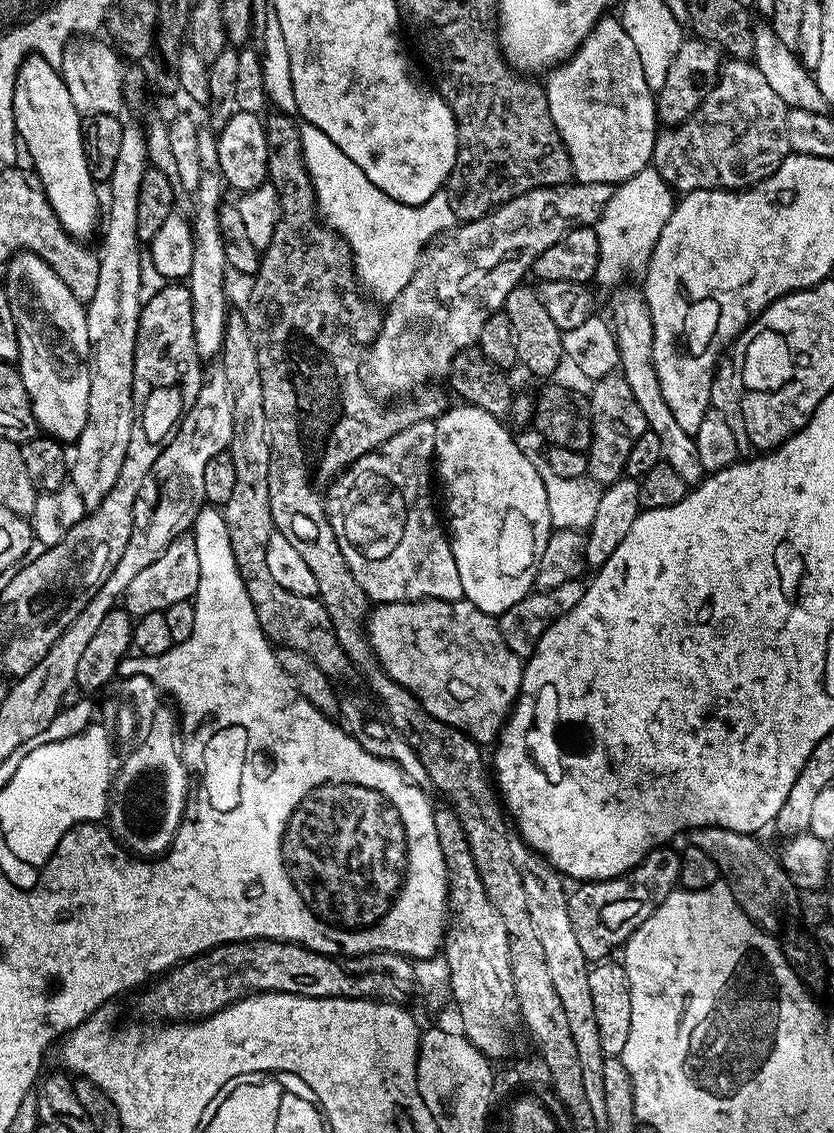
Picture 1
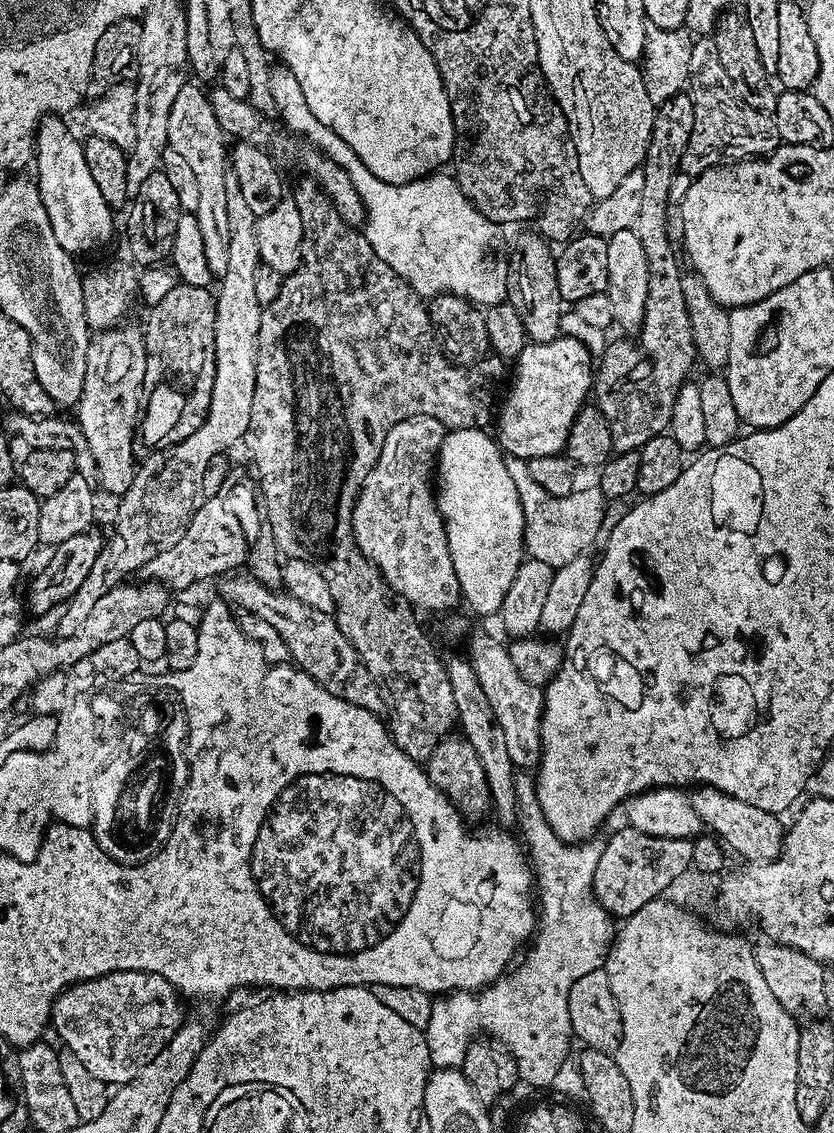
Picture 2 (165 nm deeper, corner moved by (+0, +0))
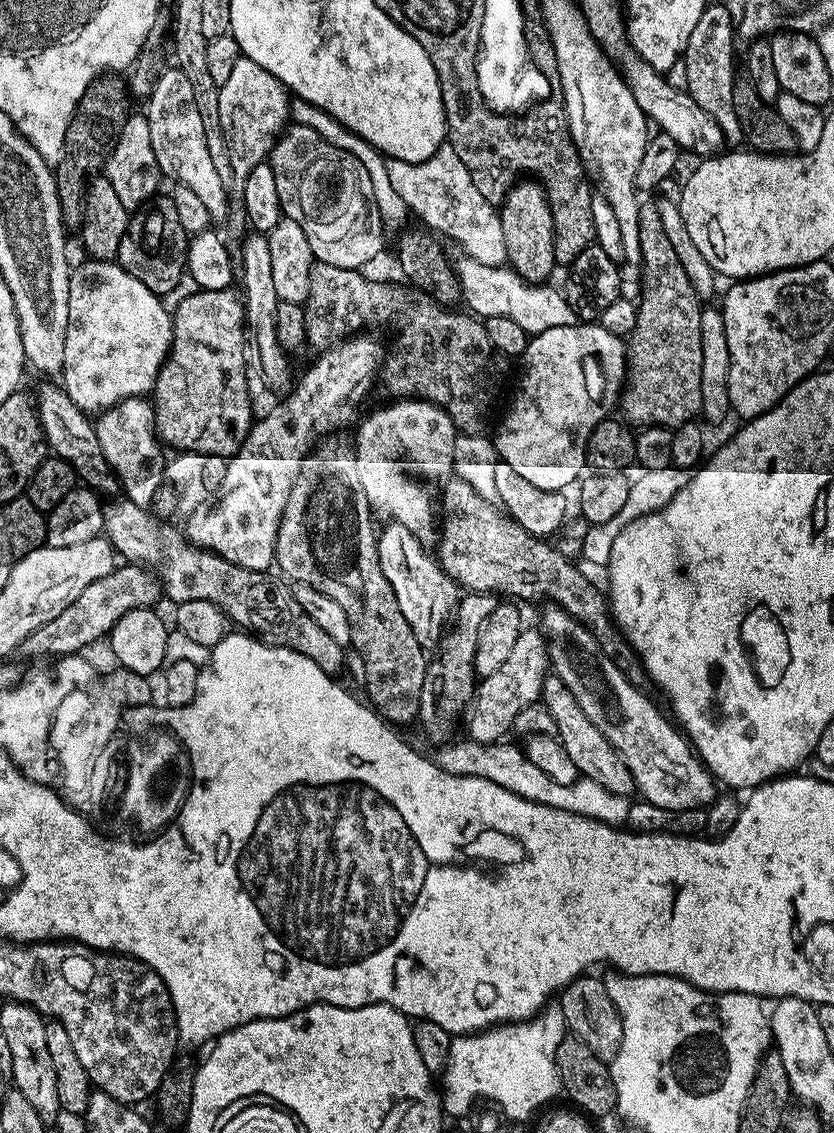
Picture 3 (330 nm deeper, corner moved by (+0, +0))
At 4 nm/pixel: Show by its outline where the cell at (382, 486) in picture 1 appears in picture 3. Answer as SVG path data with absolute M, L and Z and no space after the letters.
M400 398L388 403L392 404L374 409L356 432L354 451L362 486L369 505L377 513L385 512L428 546L432 539L432 543L437 539L438 520L432 517L427 490L412 481L411 472L416 476L447 477L454 468L454 438L458 429L443 408L428 400Z

